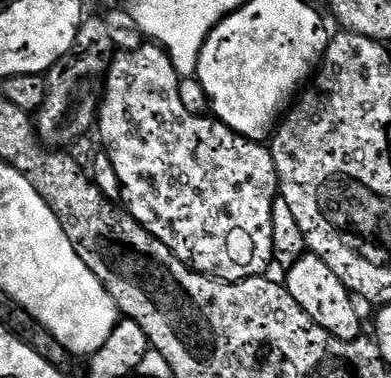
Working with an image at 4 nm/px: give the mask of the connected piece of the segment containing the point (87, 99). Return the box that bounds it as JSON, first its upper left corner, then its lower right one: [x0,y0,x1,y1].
[37,17,116,148]

